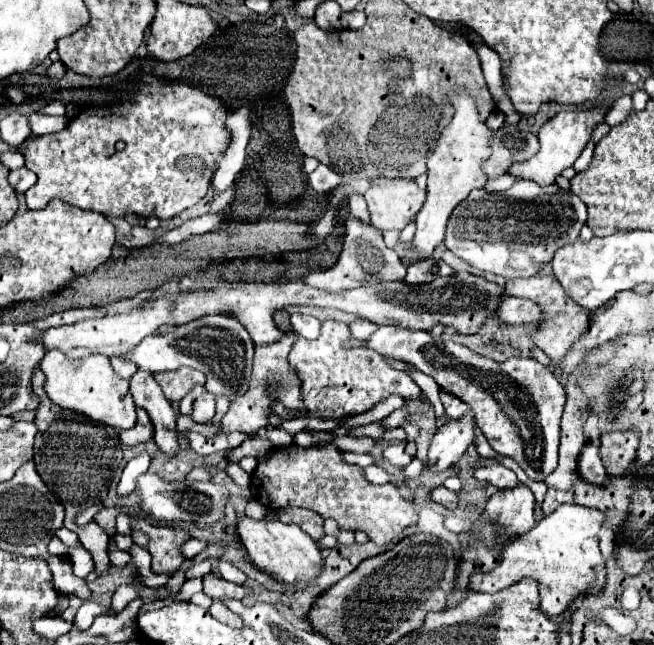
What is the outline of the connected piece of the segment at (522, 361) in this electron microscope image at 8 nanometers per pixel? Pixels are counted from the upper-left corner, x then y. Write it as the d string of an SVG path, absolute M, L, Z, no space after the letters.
M378 326L378 330L370 336L366 346L376 350L382 356L416 364L416 368L432 376L442 390L466 402L476 412L478 426L482 428L492 448L504 456L514 458L530 478L544 480L556 468L558 442L560 442L560 418L566 404L566 394L562 384L558 382L558 378L548 366L542 366L532 358L508 358L506 362L494 362L458 342L442 340L442 336L432 336L428 330L408 330L400 326Z

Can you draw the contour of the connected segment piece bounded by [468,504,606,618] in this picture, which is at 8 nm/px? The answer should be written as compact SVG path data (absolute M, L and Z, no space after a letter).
M562 504L552 514L536 520L534 528L522 536L506 540L500 548L500 562L490 572L470 574L470 590L496 592L522 578L534 578L540 590L540 612L560 616L568 604L586 594L600 592L606 580L604 556L598 548L598 532L604 524L604 514L580 504Z

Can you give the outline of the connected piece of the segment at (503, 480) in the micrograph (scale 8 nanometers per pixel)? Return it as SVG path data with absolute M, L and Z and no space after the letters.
M484 460L484 466L478 468L474 472L476 478L482 478L498 488L514 488L518 484L518 478L514 472L510 472L508 468L504 468L502 464L494 462L494 460Z

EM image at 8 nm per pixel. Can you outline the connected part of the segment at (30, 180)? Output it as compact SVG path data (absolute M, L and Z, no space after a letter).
M26 166L18 168L16 172L10 174L10 184L14 186L14 190L18 193L25 193L32 184L36 184L36 174L32 174Z

